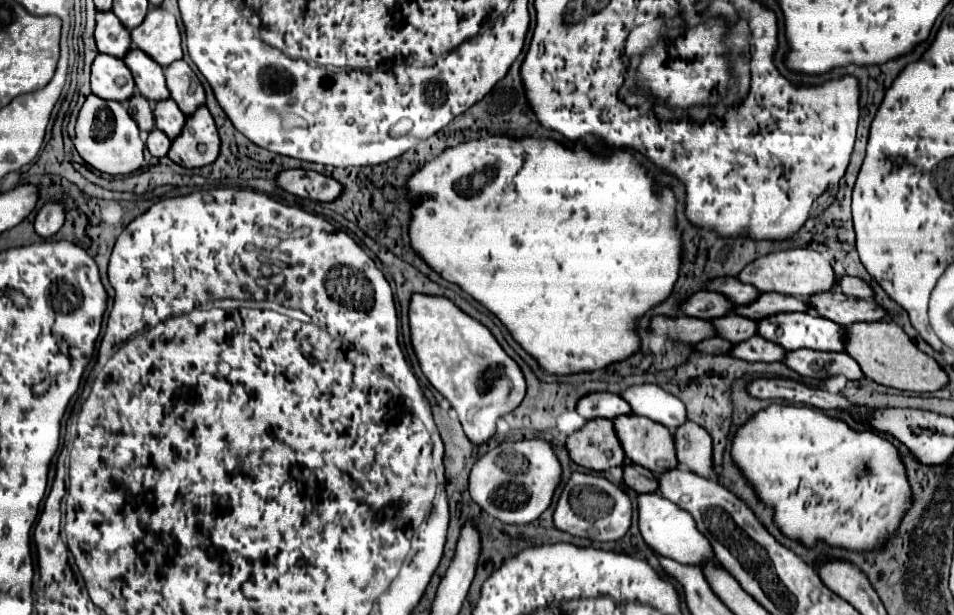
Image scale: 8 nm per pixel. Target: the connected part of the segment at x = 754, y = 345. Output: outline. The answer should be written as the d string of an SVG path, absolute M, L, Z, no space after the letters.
M754 335L748 341L740 341L736 345L732 345L730 353L736 359L744 359L744 361L782 361L782 357L786 355L786 351L780 345L774 345L770 341L762 341L762 337Z

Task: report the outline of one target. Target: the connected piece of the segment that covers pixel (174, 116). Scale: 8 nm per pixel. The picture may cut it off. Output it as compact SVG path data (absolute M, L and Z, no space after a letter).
M164 99L154 103L154 117L156 117L156 127L164 131L170 139L174 139L186 121L184 113L178 109L174 99Z

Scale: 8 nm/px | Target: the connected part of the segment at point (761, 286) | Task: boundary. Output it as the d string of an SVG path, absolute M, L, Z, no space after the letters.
M790 249L790 251L780 251L780 253L758 257L756 261L752 261L750 265L742 269L738 279L742 283L756 287L760 293L776 291L776 293L786 293L786 295L798 295L802 299L814 293L820 293L820 291L832 291L834 283L838 281L830 263L812 249Z

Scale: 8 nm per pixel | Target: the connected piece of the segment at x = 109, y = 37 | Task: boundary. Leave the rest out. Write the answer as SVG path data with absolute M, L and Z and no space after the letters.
M112 11L96 13L94 39L100 53L110 53L118 59L122 59L130 49L130 31L120 23L120 19Z

